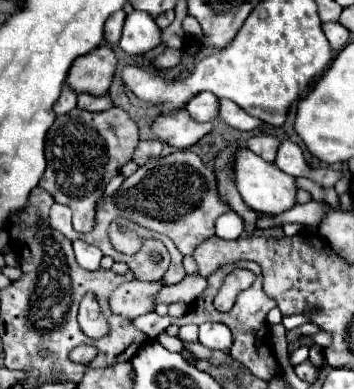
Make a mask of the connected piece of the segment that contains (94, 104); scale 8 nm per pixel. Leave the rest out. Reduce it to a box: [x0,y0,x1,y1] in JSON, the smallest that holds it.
[78,94,112,112]

